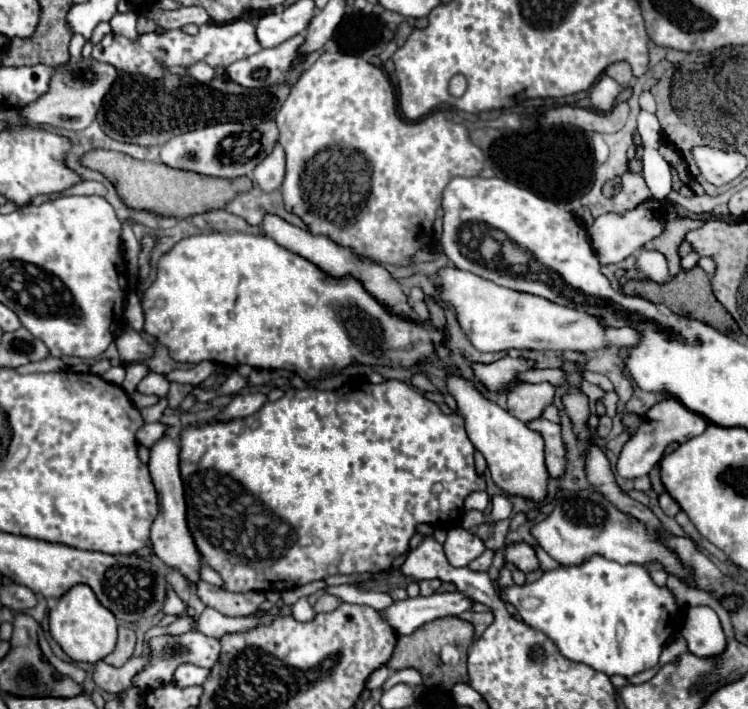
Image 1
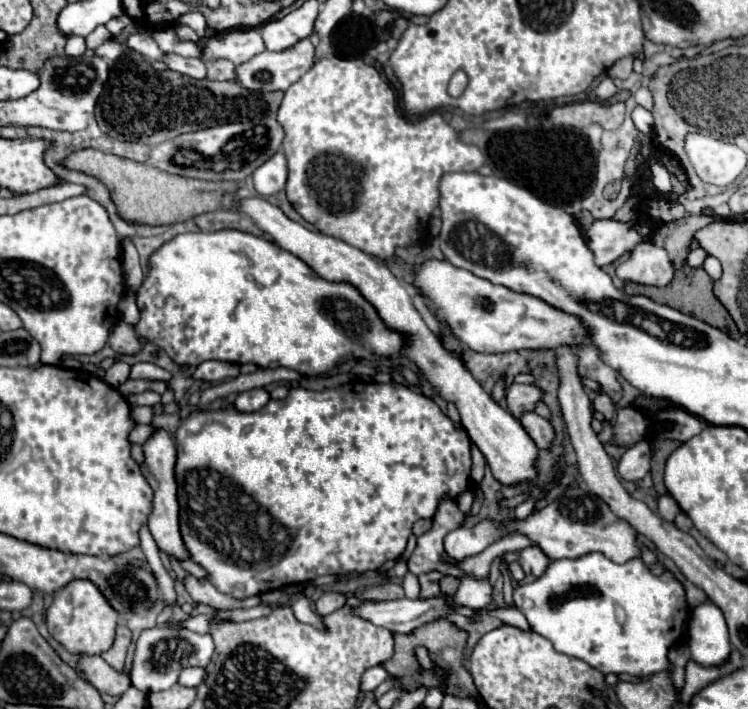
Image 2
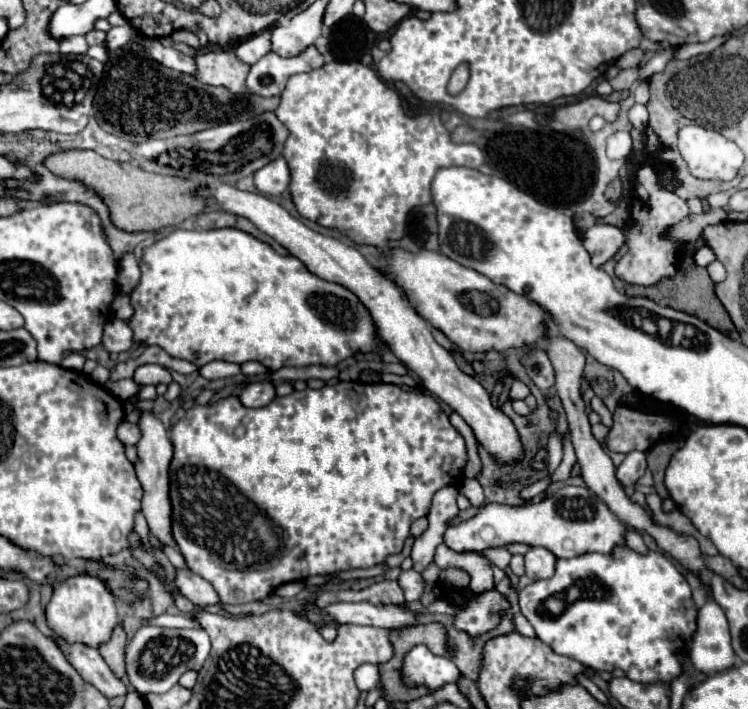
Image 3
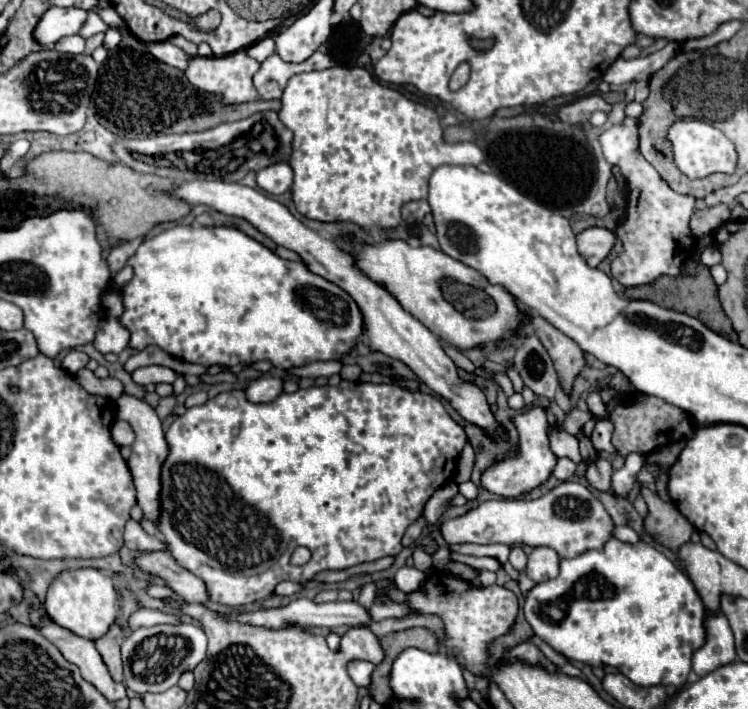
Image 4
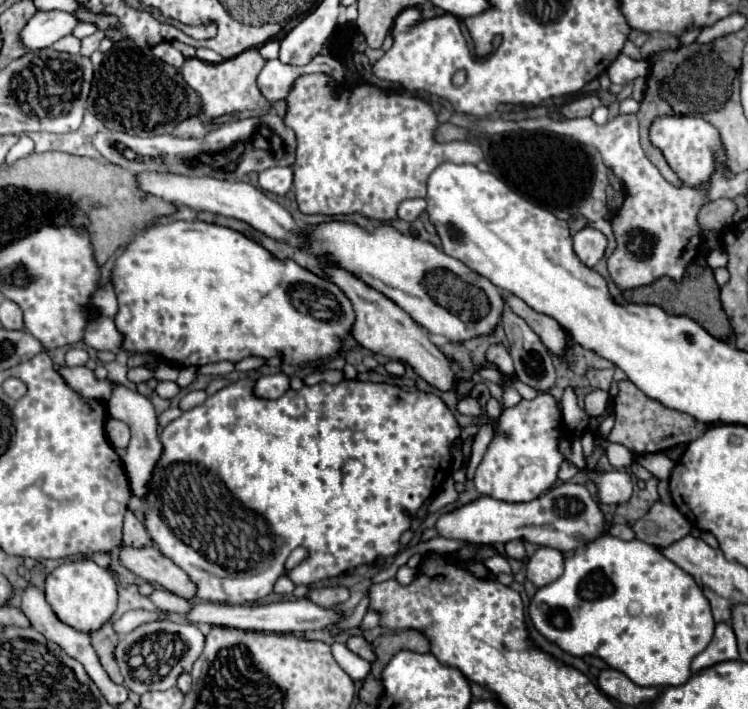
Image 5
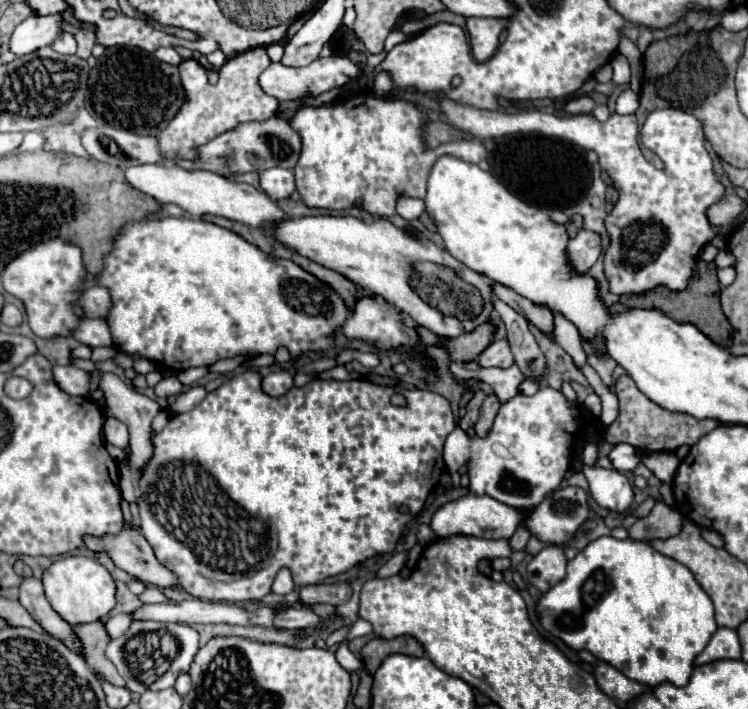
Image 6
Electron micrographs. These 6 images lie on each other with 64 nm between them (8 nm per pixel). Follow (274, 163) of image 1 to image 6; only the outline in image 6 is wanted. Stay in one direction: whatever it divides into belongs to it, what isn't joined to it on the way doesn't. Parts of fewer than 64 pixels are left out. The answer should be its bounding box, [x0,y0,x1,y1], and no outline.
[260,168,296,200]

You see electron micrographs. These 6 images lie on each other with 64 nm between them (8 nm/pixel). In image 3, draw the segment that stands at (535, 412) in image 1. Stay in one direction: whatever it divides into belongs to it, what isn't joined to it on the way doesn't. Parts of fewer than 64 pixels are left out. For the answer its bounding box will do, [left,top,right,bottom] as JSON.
[510,380,530,402]

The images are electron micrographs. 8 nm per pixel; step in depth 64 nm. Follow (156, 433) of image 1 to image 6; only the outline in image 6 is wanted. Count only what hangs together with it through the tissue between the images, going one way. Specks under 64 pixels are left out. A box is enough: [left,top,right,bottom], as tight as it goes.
[104,416,128,448]

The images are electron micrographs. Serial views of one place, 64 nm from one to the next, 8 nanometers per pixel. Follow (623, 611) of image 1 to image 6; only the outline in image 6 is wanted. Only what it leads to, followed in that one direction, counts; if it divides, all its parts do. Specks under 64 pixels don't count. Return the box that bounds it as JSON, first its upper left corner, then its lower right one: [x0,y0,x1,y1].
[536,536,718,686]

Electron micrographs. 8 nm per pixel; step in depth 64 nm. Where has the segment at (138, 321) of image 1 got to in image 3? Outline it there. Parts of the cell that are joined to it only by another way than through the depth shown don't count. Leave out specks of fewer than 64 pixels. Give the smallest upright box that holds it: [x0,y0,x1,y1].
[112,292,134,322]

